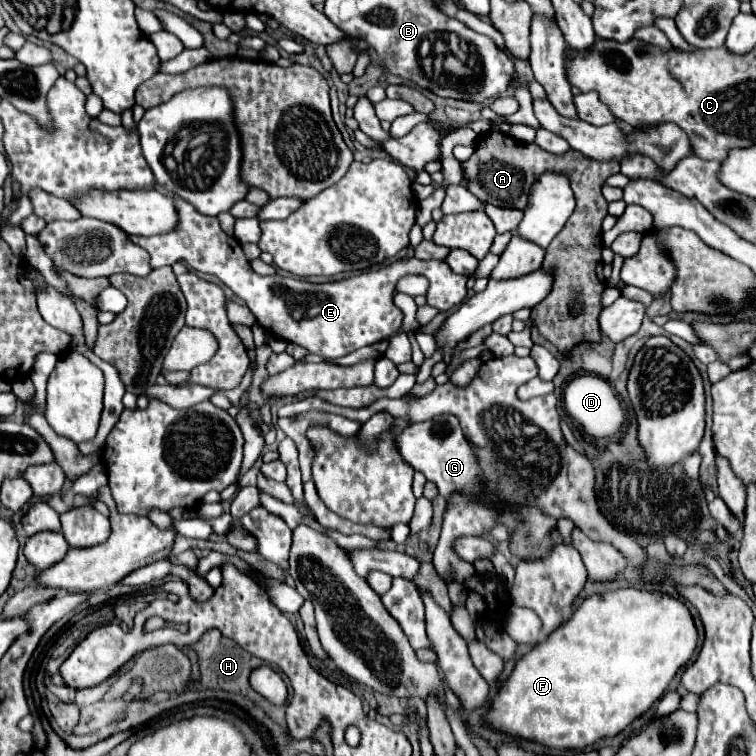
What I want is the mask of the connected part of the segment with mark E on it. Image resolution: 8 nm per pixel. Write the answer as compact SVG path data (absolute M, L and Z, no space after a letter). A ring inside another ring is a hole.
M167 194L175 202L179 214L179 226L167 234L157 236L129 236L131 242L141 246L151 256L151 268L171 266L179 260L187 262L193 270L211 274L219 278L227 288L235 292L241 300L245 300L247 308L257 318L257 324L269 330L273 336L299 344L307 348L311 354L321 356L347 356L357 348L387 340L387 356L391 360L407 362L411 360L411 342L407 334L397 334L403 314L393 304L395 284L405 274L423 274L429 280L427 302L441 312L447 312L459 306L467 296L467 276L455 274L447 262L439 260L397 260L391 265L383 265L377 270L365 270L351 274L345 280L329 282L329 284L311 284L297 278L283 276L257 276L251 270L249 260L245 258L241 244L235 236L229 236L221 230L217 218L201 216L189 202L183 202L179 196Z

